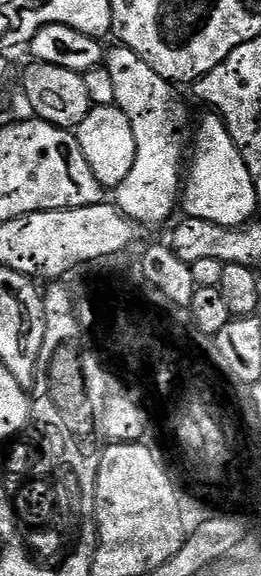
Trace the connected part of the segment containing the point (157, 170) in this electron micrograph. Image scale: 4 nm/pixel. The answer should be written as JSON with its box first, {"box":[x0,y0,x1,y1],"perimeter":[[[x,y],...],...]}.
{"box":[106,47,194,226],"perimeter":[[[123,47],[109,48],[106,67],[114,82],[118,106],[136,129],[138,151],[130,175],[114,190],[114,204],[137,226],[160,225],[175,209],[182,197],[182,178],[186,173],[186,155],[194,141],[194,117],[173,82],[162,79],[146,59]]]}

